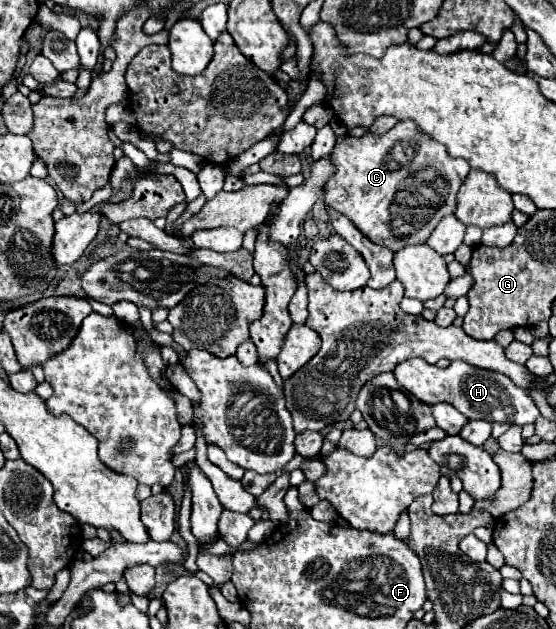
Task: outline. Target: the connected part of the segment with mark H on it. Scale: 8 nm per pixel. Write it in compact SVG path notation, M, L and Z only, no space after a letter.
M410 358L394 368L394 378L404 390L408 390L412 396L422 400L424 404L432 406L438 402L448 402L456 410L460 410L466 418L490 422L494 438L504 434L514 424L516 426L532 424L540 416L534 400L530 400L526 392L520 392L520 388L514 388L514 384L506 380L506 376L498 376L498 372L486 372L470 364L450 362L450 366L442 370L438 366L430 366L422 358Z

